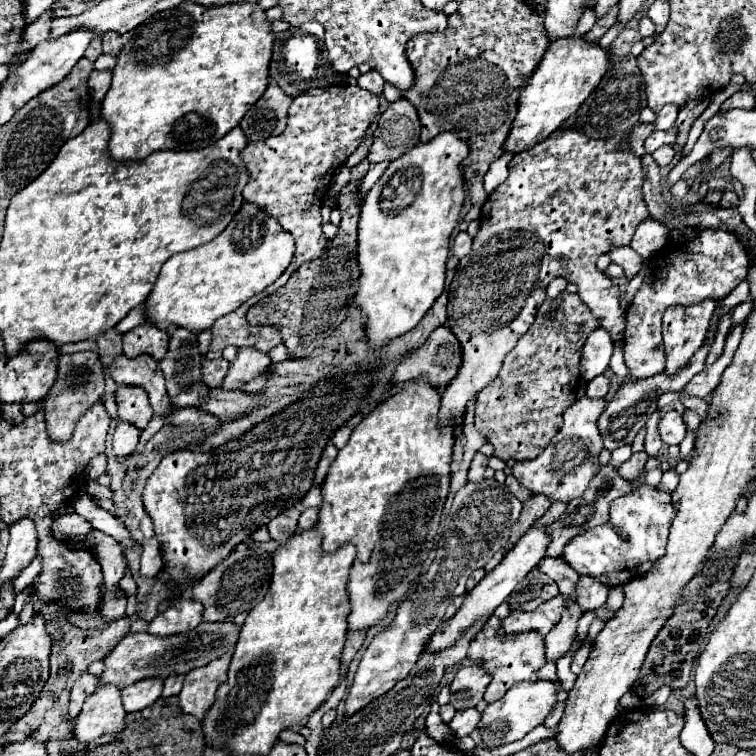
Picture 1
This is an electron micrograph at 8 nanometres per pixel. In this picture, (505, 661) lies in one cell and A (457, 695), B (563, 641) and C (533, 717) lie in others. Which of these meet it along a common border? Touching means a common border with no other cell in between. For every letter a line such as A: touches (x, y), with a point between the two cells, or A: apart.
A: touches (488, 678)
B: touches (544, 648)
C: touches (511, 686)

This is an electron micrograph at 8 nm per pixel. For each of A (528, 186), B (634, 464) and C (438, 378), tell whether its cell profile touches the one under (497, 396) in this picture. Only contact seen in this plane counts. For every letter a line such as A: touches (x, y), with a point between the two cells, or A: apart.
A: touches (512, 348)
B: apart
C: apart

